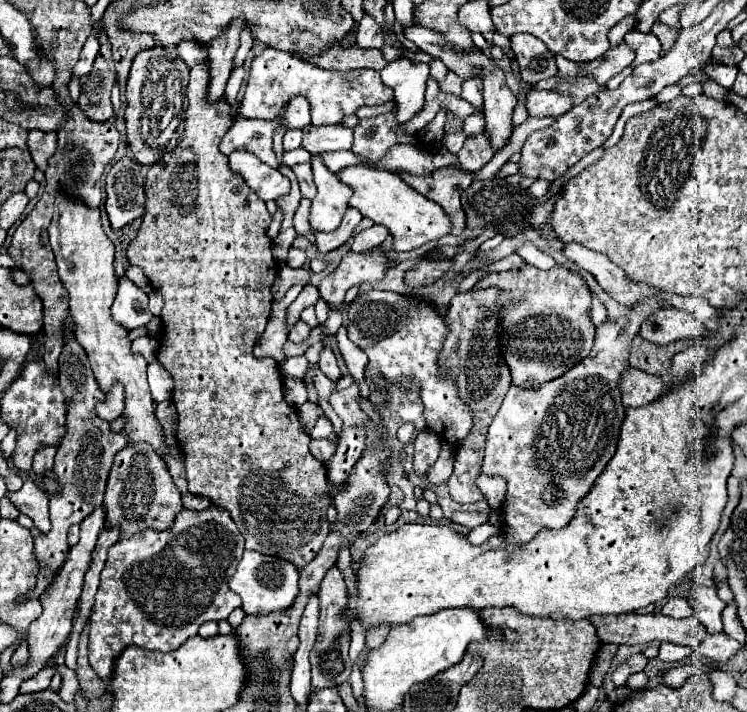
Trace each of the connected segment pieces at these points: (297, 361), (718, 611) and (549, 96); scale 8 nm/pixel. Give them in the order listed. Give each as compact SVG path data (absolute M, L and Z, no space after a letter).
M302 355L302 357L288 357L288 359L284 359L282 365L280 365L280 369L282 369L282 373L284 373L286 377L298 379L298 381L304 381L304 377L306 377L306 367L308 367L308 361L306 361L304 355Z
M694 585L688 603L710 633L722 633L722 609L726 607L726 603L716 595L714 586Z
M532 91L528 95L530 117L560 117L574 107L574 97L560 91Z

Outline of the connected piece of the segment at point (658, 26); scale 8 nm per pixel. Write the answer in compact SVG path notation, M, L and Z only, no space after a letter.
M654 23L650 31L660 39L664 51L668 51L668 49L672 47L672 43L676 41L676 37L678 37L678 29L668 27L668 25L664 25L664 23Z

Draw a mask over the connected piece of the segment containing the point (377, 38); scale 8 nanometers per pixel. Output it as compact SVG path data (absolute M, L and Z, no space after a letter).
M364 15L364 19L358 23L358 39L356 39L360 49L384 49L384 41L382 41L382 31L380 25L374 21L374 17Z

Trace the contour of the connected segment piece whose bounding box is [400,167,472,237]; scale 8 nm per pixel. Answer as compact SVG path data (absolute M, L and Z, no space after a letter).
M440 167L428 175L410 175L400 171L400 177L424 197L436 201L450 217L450 233L456 237L462 235L466 217L460 205L460 195L472 183L472 173L458 167Z

